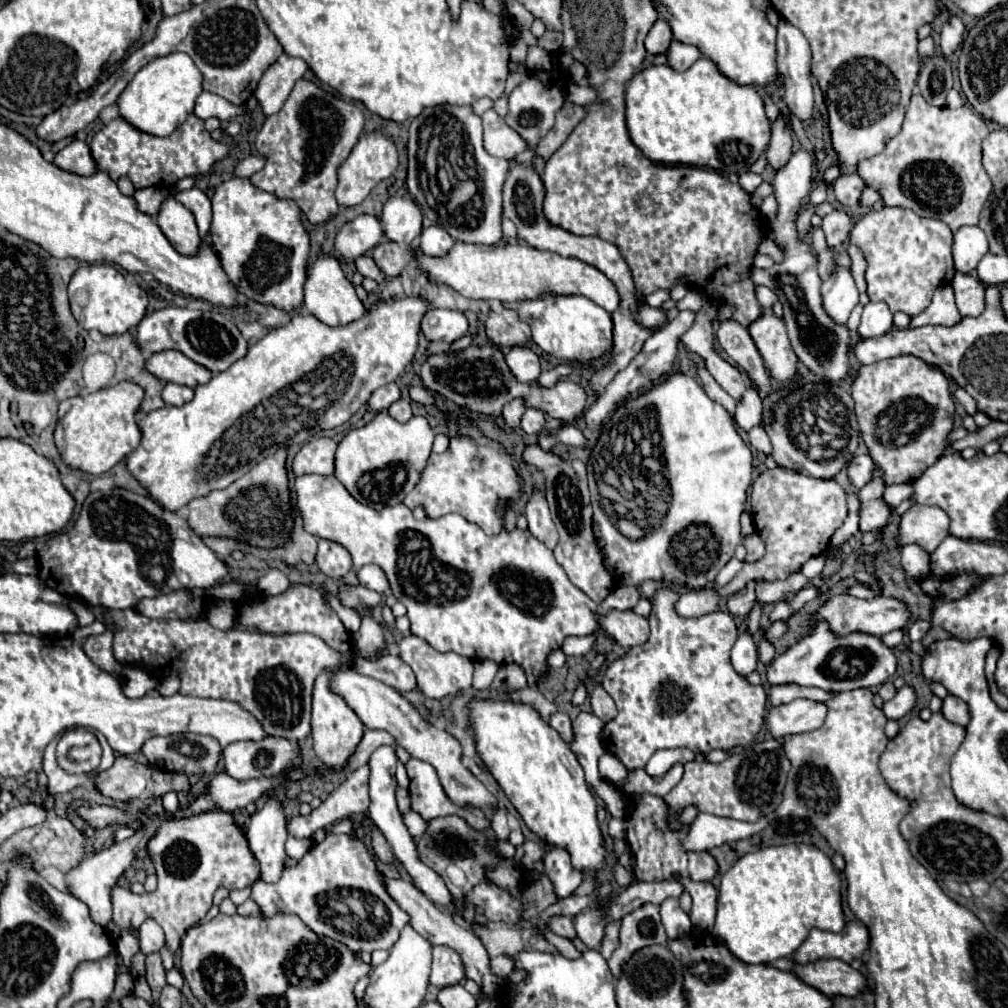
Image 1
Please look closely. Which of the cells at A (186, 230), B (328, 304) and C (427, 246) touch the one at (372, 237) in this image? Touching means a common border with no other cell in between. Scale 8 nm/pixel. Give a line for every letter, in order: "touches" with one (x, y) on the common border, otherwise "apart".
A: apart
B: touches (337, 257)
C: apart

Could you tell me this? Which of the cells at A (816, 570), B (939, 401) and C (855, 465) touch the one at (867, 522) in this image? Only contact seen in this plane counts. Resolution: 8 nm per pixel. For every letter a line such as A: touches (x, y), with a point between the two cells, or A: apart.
A: apart
B: touches (883, 474)
C: touches (869, 479)

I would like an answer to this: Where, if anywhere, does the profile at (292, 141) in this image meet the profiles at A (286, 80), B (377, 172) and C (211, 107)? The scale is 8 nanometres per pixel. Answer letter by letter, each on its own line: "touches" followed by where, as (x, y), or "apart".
A: touches (285, 99)
B: touches (340, 166)
C: apart

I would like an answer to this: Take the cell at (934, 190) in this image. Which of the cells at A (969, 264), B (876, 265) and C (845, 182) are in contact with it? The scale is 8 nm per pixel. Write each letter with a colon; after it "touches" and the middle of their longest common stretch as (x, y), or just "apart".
A: touches (964, 226)
B: touches (919, 215)
C: touches (860, 177)

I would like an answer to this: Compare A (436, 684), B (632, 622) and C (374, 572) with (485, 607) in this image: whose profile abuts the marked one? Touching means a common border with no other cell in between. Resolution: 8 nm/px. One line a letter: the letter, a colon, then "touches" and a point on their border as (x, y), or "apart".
A: touches (440, 650)
B: touches (610, 610)
C: touches (379, 568)

